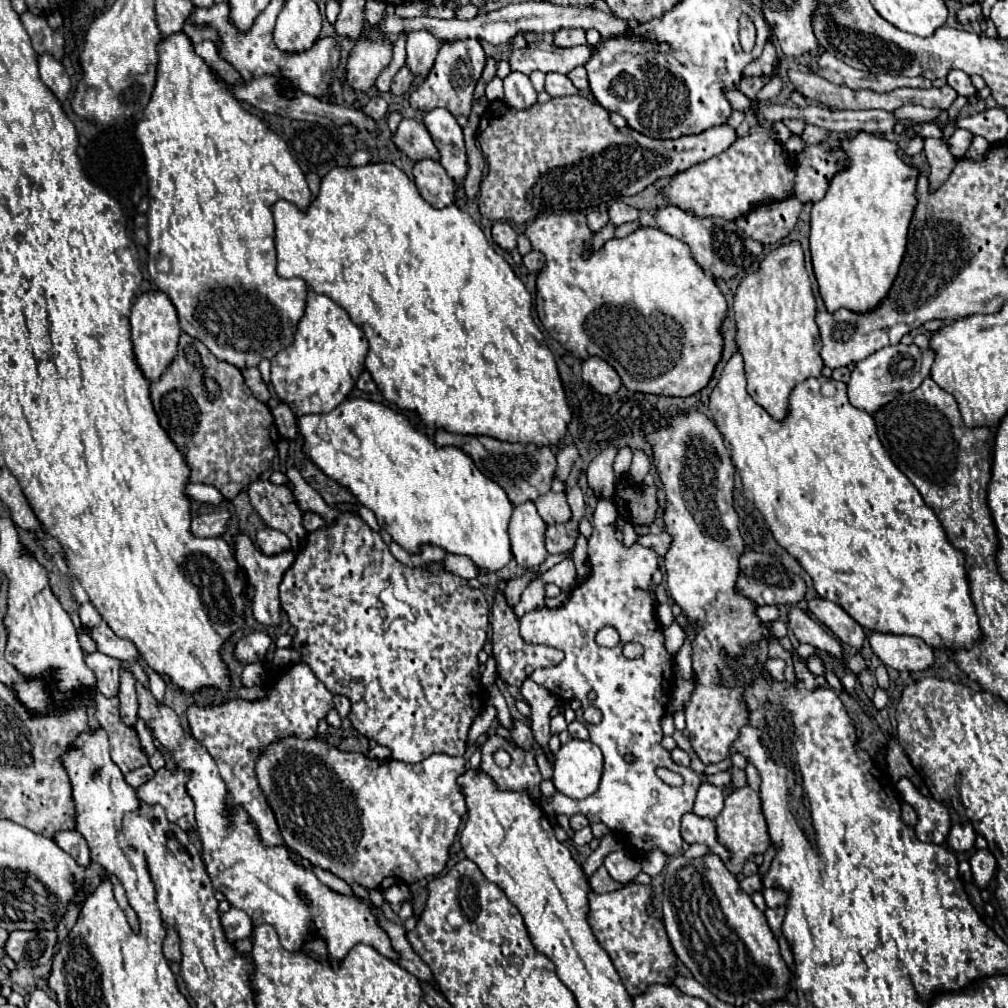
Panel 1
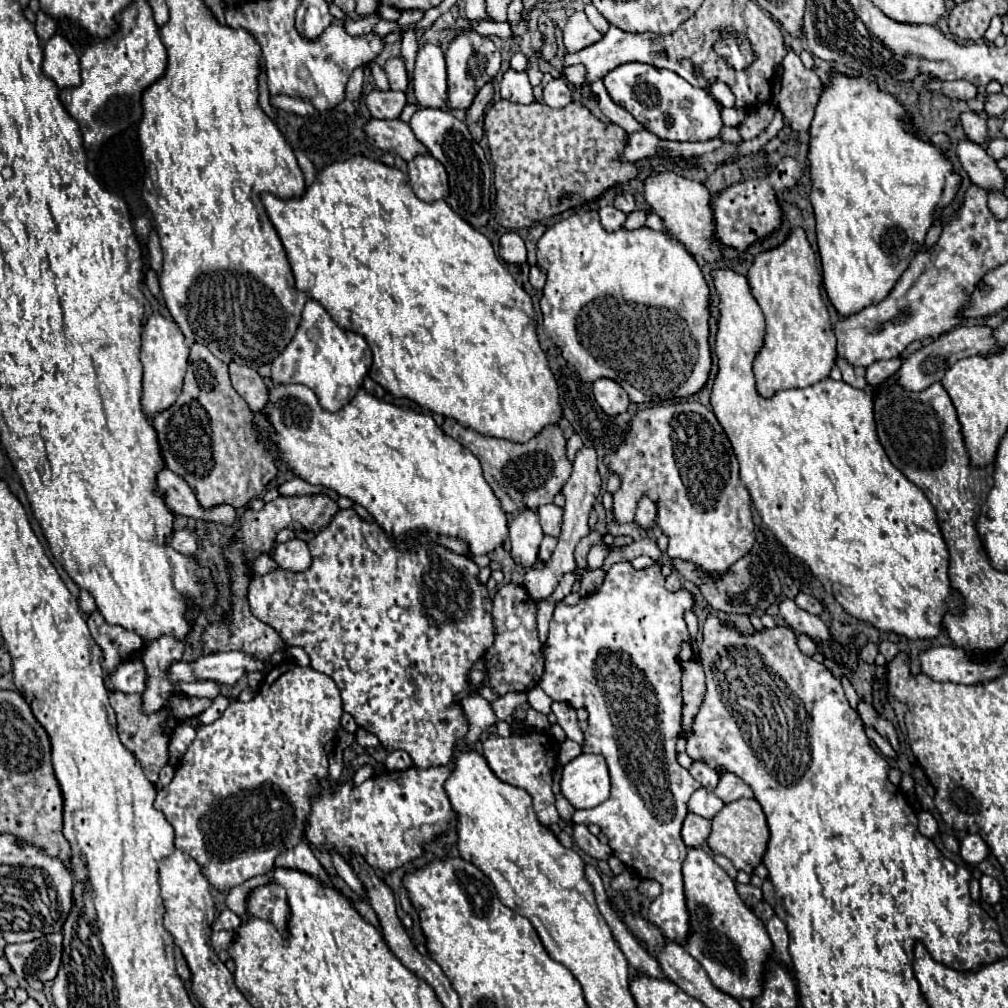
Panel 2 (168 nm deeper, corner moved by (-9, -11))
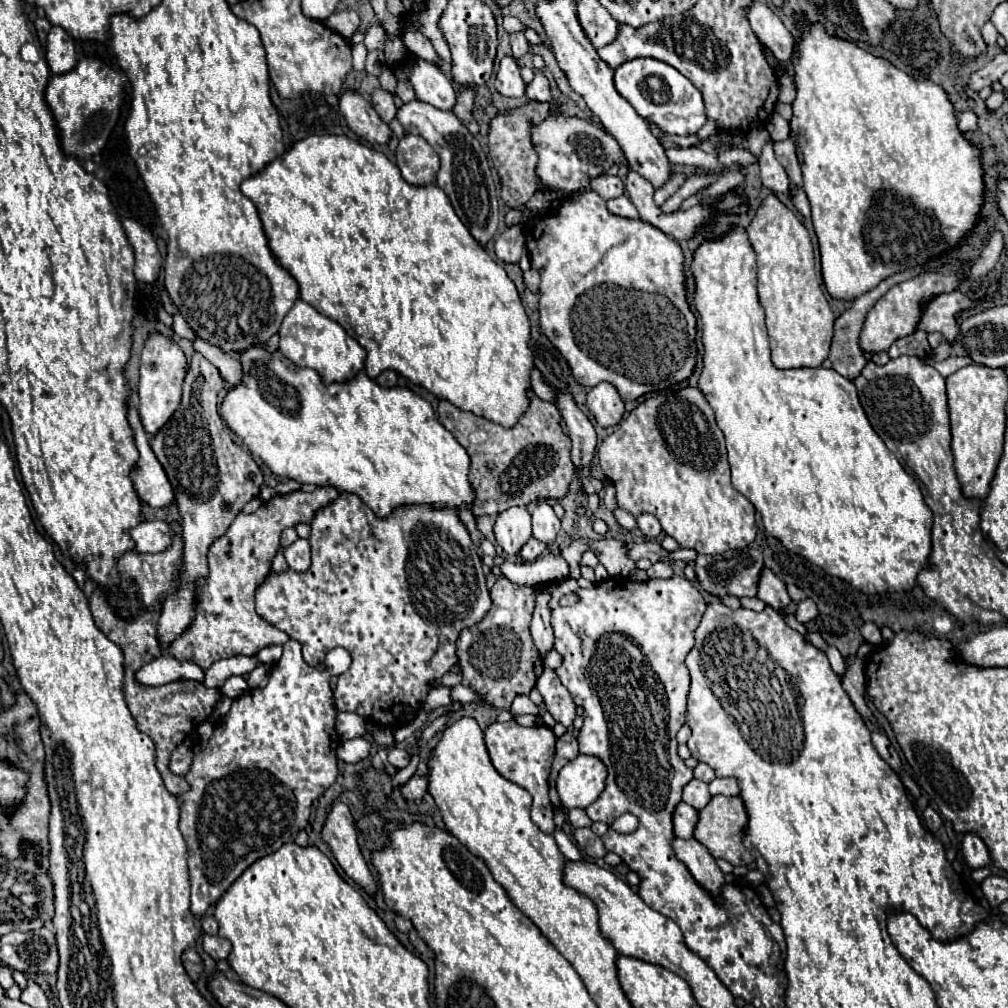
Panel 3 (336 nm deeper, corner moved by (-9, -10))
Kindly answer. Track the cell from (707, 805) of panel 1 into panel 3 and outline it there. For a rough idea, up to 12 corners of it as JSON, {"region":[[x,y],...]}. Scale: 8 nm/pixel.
{"region":[[692,779],[682,789],[682,801],[702,809],[710,801],[708,785]]}

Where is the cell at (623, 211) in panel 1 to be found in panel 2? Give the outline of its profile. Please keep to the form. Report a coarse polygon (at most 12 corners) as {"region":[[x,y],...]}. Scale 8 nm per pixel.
{"region":[[632,194],[616,196],[614,206],[624,214],[636,210]]}

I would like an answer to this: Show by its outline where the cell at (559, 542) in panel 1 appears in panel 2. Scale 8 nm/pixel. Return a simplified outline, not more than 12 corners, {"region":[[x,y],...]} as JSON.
{"region":[[544,536],[538,558],[546,564],[552,558],[558,538]]}

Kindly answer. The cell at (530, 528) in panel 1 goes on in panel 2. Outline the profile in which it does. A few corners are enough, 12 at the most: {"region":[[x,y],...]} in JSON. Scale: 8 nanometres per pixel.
{"region":[[524,510],[510,522],[510,554],[522,568],[538,562],[540,518]]}

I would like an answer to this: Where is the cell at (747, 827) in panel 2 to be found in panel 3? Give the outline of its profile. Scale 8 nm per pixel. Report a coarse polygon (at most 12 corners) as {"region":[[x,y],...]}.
{"region":[[714,795],[698,811],[694,837],[712,857],[752,863],[742,843],[740,797]]}

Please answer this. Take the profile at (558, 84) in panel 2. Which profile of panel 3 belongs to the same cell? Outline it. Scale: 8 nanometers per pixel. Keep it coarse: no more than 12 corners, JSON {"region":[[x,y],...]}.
{"region":[[536,71],[526,95],[550,101],[550,85],[542,71]]}

